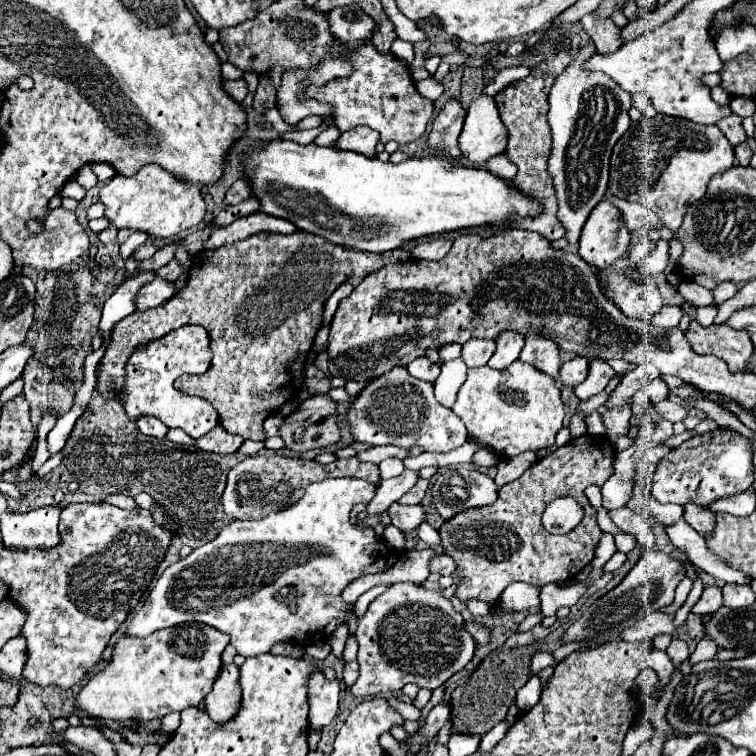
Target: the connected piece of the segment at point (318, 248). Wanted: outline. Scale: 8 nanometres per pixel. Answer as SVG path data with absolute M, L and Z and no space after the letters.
M262 232L236 244L228 244L216 250L202 250L194 256L188 284L182 288L182 292L174 294L170 300L166 300L156 308L126 316L112 328L110 344L98 366L100 388L106 388L106 392L120 394L126 360L130 358L132 350L138 344L150 342L154 338L162 338L170 330L176 330L186 324L200 324L208 330L212 338L212 348L214 348L212 366L204 374L184 374L178 377L174 387L190 396L208 400L218 410L220 424L230 434L240 434L242 438L250 438L250 440L264 440L264 432L262 432L264 420L274 410L278 410L286 398L292 398L300 392L300 386L304 382L306 356L322 324L322 310L328 296L352 274L368 276L386 264L406 262L406 260L410 260L406 250L380 252L380 254L354 252L348 248L338 248L336 244L330 244L328 240L322 240L310 232L296 232L290 236Z

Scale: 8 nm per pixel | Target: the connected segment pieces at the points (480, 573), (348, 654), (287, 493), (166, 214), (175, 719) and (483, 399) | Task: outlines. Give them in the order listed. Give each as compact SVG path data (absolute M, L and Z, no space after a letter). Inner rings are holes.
M606 436L574 438L566 446L548 454L546 458L540 458L518 480L502 486L500 492L498 492L498 500L494 504L464 510L464 512L458 512L454 518L446 520L440 528L440 544L442 544L444 552L454 558L456 572L460 574L456 578L456 596L464 604L468 600L474 600L474 598L496 604L500 594L504 592L504 588L514 580L522 580L522 582L528 582L528 584L534 584L534 586L544 586L544 584L550 584L550 582L562 584L566 580L574 578L586 564L592 562L596 544L598 544L600 534L602 534L602 530L596 524L596 510L588 502L584 490L590 484L602 486L614 472L612 464L614 464L614 448L610 446ZM560 496L576 498L576 502L584 508L584 520L572 532L568 532L564 536L554 536L554 534L546 532L546 528L542 526L542 512L554 498L560 498Z
M350 635L346 641L342 659L344 662L350 662L356 659L358 652L358 643L355 635Z
M254 454L238 462L228 472L226 490L222 494L222 506L224 506L224 512L232 520L262 520L270 512L280 512L294 506L294 502L298 502L304 496L304 490L310 484L322 482L328 478L344 478L344 476L362 478L362 480L372 482L374 486L378 486L382 480L376 464L360 462L358 458L334 460L332 464L322 466L306 458L288 458L282 454Z
M154 164L144 166L134 178L116 174L106 186L102 186L98 200L104 204L104 216L112 226L146 232L156 238L172 238L184 230L190 230L198 226L206 214L206 202L200 194L200 186L182 182L178 176Z
M176 712L169 713L168 716L162 718L162 726L158 732L163 734L174 732L180 725L179 721L179 715Z
M522 360L510 364L506 372L490 366L470 368L452 410L458 412L470 436L490 446L502 458L512 458L526 450L538 452L554 444L554 436L564 422L564 404L556 382L532 364L522 364Z

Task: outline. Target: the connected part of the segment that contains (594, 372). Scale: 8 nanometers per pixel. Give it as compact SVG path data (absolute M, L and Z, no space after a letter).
M594 358L590 360L590 370L586 380L574 392L580 400L588 400L590 396L596 396L598 392L602 392L612 376L614 376L614 370L608 366L608 362Z

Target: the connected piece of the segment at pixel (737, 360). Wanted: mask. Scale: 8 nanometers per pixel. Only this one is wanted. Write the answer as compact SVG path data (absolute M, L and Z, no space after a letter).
M692 320L686 330L686 340L696 354L714 354L722 358L728 364L730 372L740 372L754 352L748 332L732 330L726 324L712 324L704 328Z

